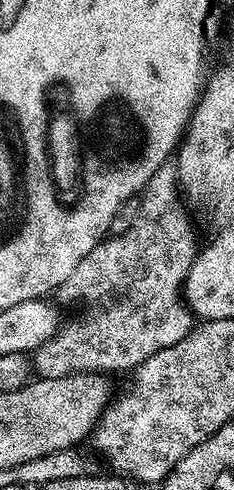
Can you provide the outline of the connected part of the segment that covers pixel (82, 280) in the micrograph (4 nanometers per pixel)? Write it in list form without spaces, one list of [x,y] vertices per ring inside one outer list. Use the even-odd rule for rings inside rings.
[[[166,163],[161,166],[159,171],[155,171],[155,175],[148,181],[143,192],[140,194],[139,202],[140,201],[141,206],[137,209],[137,218],[135,218],[122,233],[114,232],[112,235],[106,236],[91,250],[91,252],[87,255],[83,255],[83,259],[79,259],[79,267],[75,267],[75,271],[71,271],[71,275],[67,275],[67,279],[62,283],[60,289],[56,290],[55,297],[58,297],[61,301],[78,301],[78,303],[85,308],[85,314],[83,314],[78,321],[69,321],[66,325],[64,322],[64,324],[58,328],[56,335],[47,343],[43,343],[32,354],[31,369],[38,378],[46,377],[47,379],[59,379],[60,377],[66,377],[72,373],[103,373],[106,375],[114,375],[113,373],[117,372],[119,369],[132,371],[147,359],[151,359],[151,355],[155,355],[155,351],[163,351],[163,347],[171,347],[171,343],[179,343],[179,339],[183,339],[187,336],[190,329],[193,328],[195,318],[192,311],[183,300],[183,290],[185,288],[187,275],[191,271],[193,261],[199,252],[199,244],[197,245],[197,237],[193,234],[193,225],[189,222],[188,215],[185,214],[186,206],[183,204],[183,197],[179,192],[177,170],[172,164]]]

